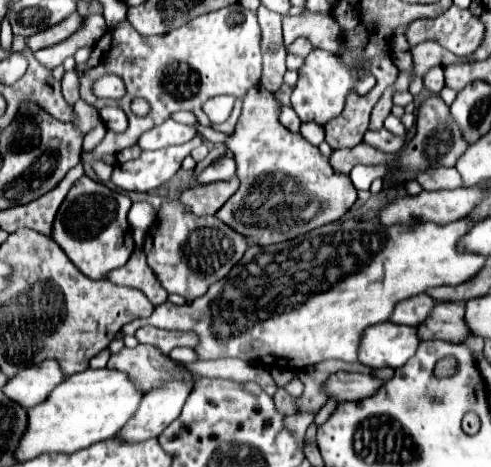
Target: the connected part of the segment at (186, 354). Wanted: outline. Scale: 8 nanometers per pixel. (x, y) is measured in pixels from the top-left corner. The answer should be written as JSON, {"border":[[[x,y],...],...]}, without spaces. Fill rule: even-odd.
{"border":[[[178,347],[170,353],[170,357],[174,361],[180,361],[180,363],[192,363],[192,361],[198,361],[198,355],[194,353],[194,349],[186,349],[186,347]]]}

